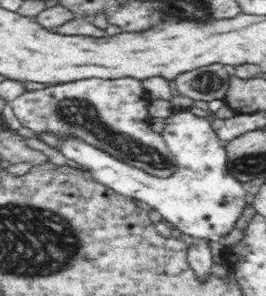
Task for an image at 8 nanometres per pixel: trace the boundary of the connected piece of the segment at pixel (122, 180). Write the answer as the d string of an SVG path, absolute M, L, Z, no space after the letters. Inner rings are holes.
M189 109L175 110L177 112L166 119L166 126L162 132L168 149L176 158L175 173L169 178L154 177L135 169L99 148L75 138L59 141L59 136L41 134L40 139L50 147L60 150L68 160L76 161L79 167L89 171L97 182L121 195L145 201L177 234L186 233L195 241L218 241L235 228L247 205L246 192L243 183L227 170L225 142L218 138L211 123L204 117L197 117Z

